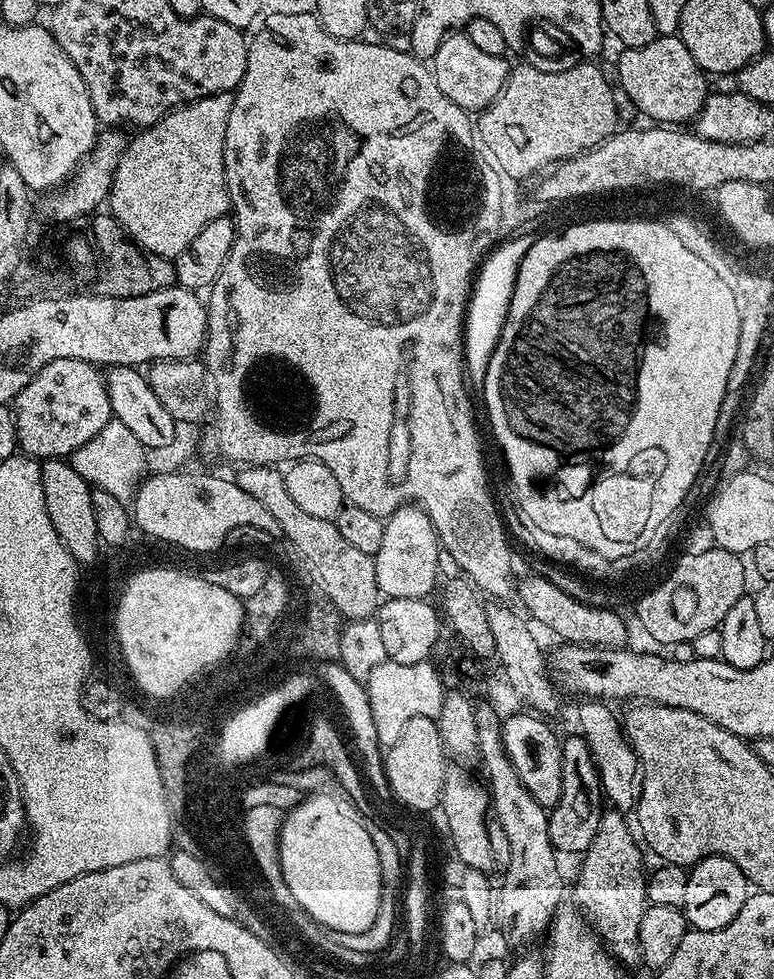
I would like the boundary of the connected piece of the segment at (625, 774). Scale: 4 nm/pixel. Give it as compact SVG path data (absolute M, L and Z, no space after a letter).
M585 699L584 704L576 712L576 720L580 723L579 735L583 736L588 744L592 760L600 775L602 796L608 800L613 809L625 814L631 813L640 801L640 785L638 783L638 761L636 751L628 743L624 734L622 720L619 715L611 712L609 705L602 700Z

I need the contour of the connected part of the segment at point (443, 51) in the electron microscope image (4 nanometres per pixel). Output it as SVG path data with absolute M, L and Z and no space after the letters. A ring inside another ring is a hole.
M450 34L430 57L430 71L440 94L448 99L449 105L465 108L473 114L489 108L500 97L504 83L508 80L510 64L504 56L495 56L475 47L465 34Z

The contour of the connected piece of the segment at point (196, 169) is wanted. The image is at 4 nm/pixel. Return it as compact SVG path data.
M228 94L193 100L167 112L157 124L137 131L129 139L114 174L110 215L146 251L174 258L198 238L198 230L206 222L214 222L214 218L229 211L228 187L224 181L224 121L231 109L232 96Z

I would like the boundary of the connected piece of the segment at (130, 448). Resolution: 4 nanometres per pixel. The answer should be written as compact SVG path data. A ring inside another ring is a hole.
M113 417L90 442L72 453L70 463L92 487L106 490L114 498L128 504L135 497L141 478L145 475L146 455L148 452L144 444L122 422Z

